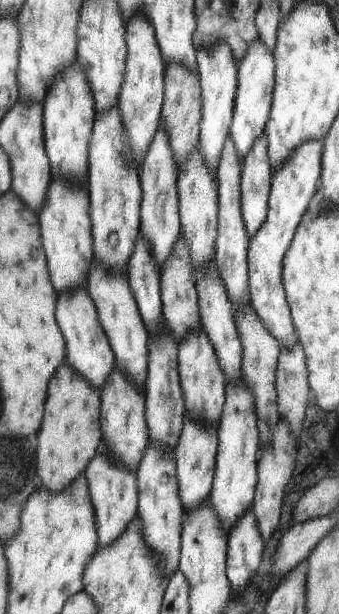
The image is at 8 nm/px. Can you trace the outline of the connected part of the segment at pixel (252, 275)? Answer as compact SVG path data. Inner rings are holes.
M321 140L305 141L289 155L289 160L283 163L280 171L272 173L265 223L257 229L248 248L248 291L251 293L253 310L263 321L265 329L285 349L293 349L299 339L293 327L283 287L283 260L297 226L309 207L309 199L315 195L319 173L323 173L321 159Z

